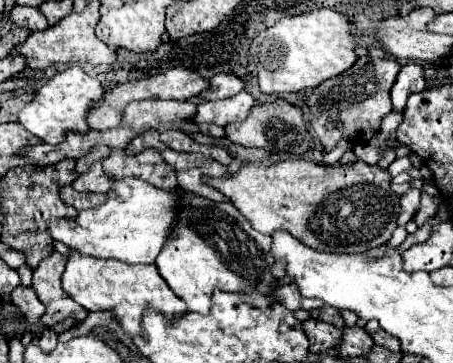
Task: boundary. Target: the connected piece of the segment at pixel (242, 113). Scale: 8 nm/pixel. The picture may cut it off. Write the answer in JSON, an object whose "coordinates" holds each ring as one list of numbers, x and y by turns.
{"coordinates":[[239,92,239,96,227,98,227,100,215,100,215,102,203,102,199,104,199,112,195,116,195,122,207,122,225,128,231,122,245,120,249,110,257,104,257,100,249,92]]}

